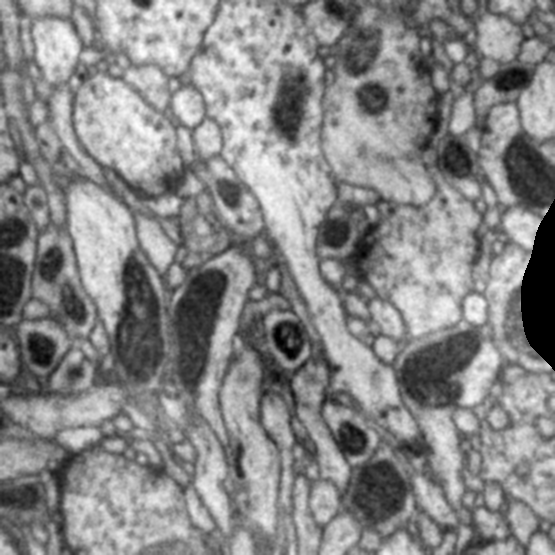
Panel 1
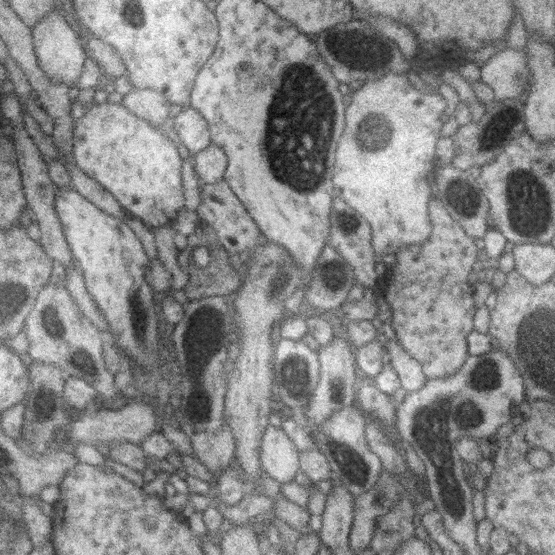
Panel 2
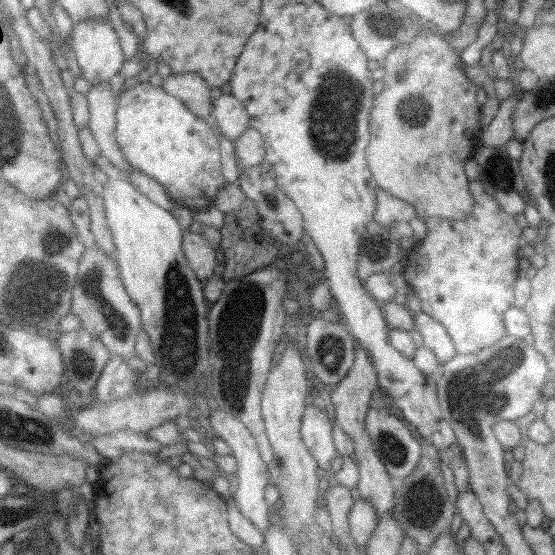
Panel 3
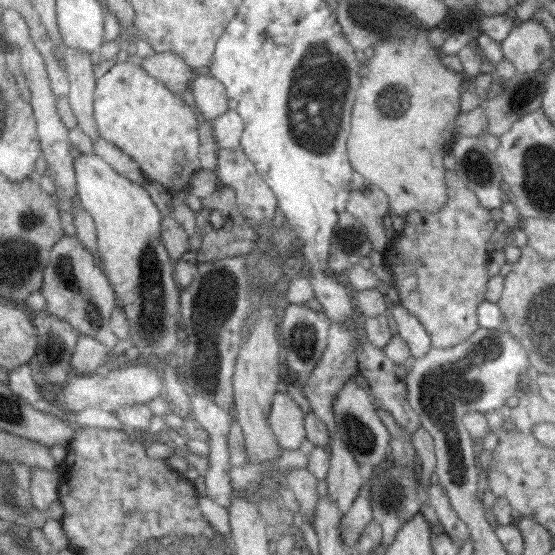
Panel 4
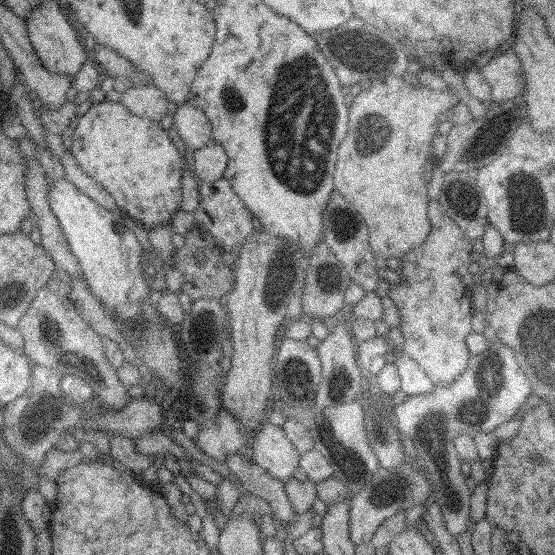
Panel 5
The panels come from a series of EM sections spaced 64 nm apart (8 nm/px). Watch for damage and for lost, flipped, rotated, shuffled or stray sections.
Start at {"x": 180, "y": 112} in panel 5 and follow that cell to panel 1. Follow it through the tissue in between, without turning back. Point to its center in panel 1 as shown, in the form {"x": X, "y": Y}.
{"x": 188, "y": 105}

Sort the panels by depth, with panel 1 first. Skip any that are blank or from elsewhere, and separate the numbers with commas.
1, 3, 4, 2, 5

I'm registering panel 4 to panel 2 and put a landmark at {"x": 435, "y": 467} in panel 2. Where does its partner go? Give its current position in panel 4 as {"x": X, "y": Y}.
{"x": 441, "y": 438}

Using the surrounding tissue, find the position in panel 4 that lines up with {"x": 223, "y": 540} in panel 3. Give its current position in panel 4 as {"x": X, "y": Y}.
{"x": 190, "y": 524}

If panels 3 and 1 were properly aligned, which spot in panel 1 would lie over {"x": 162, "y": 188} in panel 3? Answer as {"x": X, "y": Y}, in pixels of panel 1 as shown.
{"x": 118, "y": 176}

